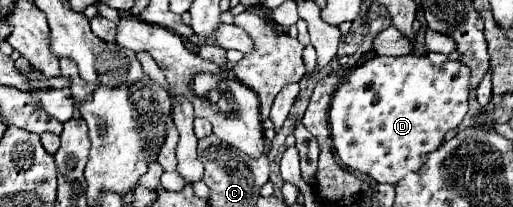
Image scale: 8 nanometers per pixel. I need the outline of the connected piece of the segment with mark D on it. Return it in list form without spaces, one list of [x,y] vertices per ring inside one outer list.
[[[407,54],[399,58],[373,56],[355,66],[343,82],[337,86],[329,106],[329,126],[333,150],[339,160],[375,182],[397,184],[407,172],[415,172],[425,162],[425,156],[441,146],[447,132],[455,130],[467,114],[471,70],[461,64],[447,60],[443,64],[431,64],[427,56]]]

